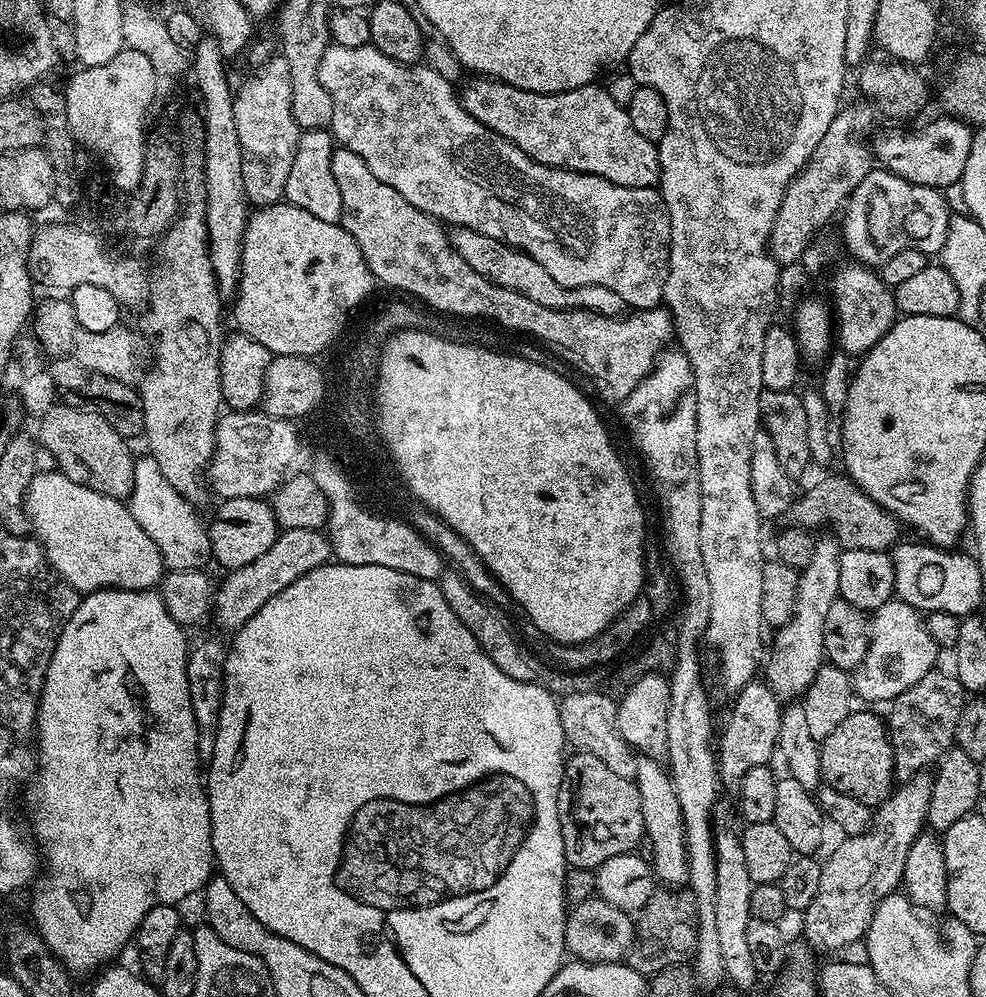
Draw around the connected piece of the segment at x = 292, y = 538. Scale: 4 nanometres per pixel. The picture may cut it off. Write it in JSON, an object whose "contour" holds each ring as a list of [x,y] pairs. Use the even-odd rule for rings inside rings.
{"contour":[[[286,528],[277,535],[274,546],[266,550],[266,554],[254,558],[254,562],[246,562],[246,566],[238,566],[227,573],[224,581],[219,581],[214,601],[214,620],[217,620],[228,634],[235,633],[242,627],[274,594],[282,594],[286,586],[298,582],[302,574],[310,574],[310,570],[318,570],[318,566],[329,563],[333,559],[332,543],[319,528]]]}

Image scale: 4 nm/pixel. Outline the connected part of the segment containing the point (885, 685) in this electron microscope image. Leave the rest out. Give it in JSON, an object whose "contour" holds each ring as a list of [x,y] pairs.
{"contour":[[[895,598],[887,600],[871,617],[868,653],[854,673],[855,695],[872,704],[895,700],[898,694],[910,690],[918,678],[937,667],[936,652],[938,645],[928,632],[925,617],[906,602]]]}

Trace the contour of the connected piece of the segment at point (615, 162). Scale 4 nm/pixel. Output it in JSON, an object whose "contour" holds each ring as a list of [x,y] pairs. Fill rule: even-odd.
{"contour":[[[479,74],[459,89],[460,102],[482,126],[502,134],[518,150],[522,150],[534,162],[542,162],[551,168],[569,168],[575,172],[585,172],[606,178],[618,186],[631,188],[656,188],[660,183],[660,150],[653,141],[642,138],[630,122],[630,114],[623,103],[620,104],[599,83],[578,86],[565,92],[531,92],[518,86],[510,86],[501,80],[494,80]]]}

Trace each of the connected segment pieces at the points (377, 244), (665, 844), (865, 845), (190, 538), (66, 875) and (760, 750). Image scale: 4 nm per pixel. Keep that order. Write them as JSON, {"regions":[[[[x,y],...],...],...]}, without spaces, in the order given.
{"regions":[[[[343,146],[333,147],[330,170],[334,170],[334,182],[338,182],[338,194],[342,194],[342,214],[338,222],[350,234],[350,238],[358,242],[358,250],[362,250],[366,266],[379,283],[381,280],[386,287],[397,288],[400,291],[397,293],[407,294],[409,297],[417,296],[412,298],[427,306],[433,313],[491,322],[512,334],[525,332],[525,337],[555,350],[566,358],[568,364],[577,364],[586,375],[592,376],[597,394],[602,399],[609,400],[612,406],[619,405],[630,394],[630,390],[638,386],[638,382],[642,382],[652,373],[661,352],[671,345],[668,343],[673,343],[674,323],[672,313],[667,307],[657,306],[623,316],[607,316],[581,308],[554,310],[550,306],[538,306],[538,302],[530,302],[530,298],[520,292],[498,286],[478,274],[478,270],[474,270],[474,266],[470,266],[470,262],[466,262],[466,258],[462,258],[462,254],[458,254],[453,248],[452,237],[446,231],[445,225],[430,214],[418,210],[418,206],[410,206],[410,202],[406,202],[406,198],[402,198],[402,194],[398,194],[394,186],[378,182],[378,178],[370,174],[370,166],[366,166],[366,162],[362,162],[362,158],[354,154],[354,150]]],[[[640,756],[635,781],[641,799],[644,834],[650,837],[654,846],[651,862],[653,873],[661,885],[672,890],[683,889],[688,882],[688,851],[681,807],[678,805],[671,773],[659,759]]],[[[927,771],[917,772],[900,786],[904,788],[897,787],[875,809],[872,825],[857,836],[844,836],[841,844],[829,854],[828,861],[821,863],[818,894],[802,914],[804,936],[813,944],[813,949],[825,948],[835,953],[850,942],[864,939],[877,904],[901,887],[906,856],[928,822],[932,779]]],[[[147,454],[141,455],[134,466],[134,490],[127,497],[128,509],[134,514],[134,522],[154,538],[158,550],[164,556],[164,563],[173,572],[178,570],[207,569],[212,560],[212,547],[208,537],[205,521],[200,521],[197,509],[186,497],[178,494],[162,470],[158,470],[158,462]]],[[[101,588],[99,592],[87,593],[64,624],[58,646],[54,646],[54,654],[44,675],[44,685],[40,691],[40,713],[36,716],[38,767],[34,779],[27,785],[26,793],[28,792],[27,819],[30,821],[30,831],[42,853],[42,868],[45,873],[48,871],[48,876],[41,875],[35,881],[36,893],[32,896],[30,920],[49,951],[72,974],[95,973],[101,966],[115,961],[112,959],[130,944],[136,931],[140,929],[142,918],[146,918],[150,909],[157,904],[176,906],[181,903],[179,900],[186,899],[191,892],[203,893],[214,875],[216,855],[212,849],[208,789],[198,754],[198,726],[194,722],[194,710],[190,707],[190,682],[186,682],[190,643],[184,637],[184,632],[182,625],[166,610],[159,591],[131,592],[121,588]]],[[[755,679],[735,693],[734,700],[732,713],[724,724],[724,733],[718,736],[718,769],[721,785],[724,786],[740,785],[746,770],[754,770],[754,766],[759,764],[768,764],[771,756],[775,757],[778,752],[776,743],[782,704],[776,693],[767,683]]]]}

